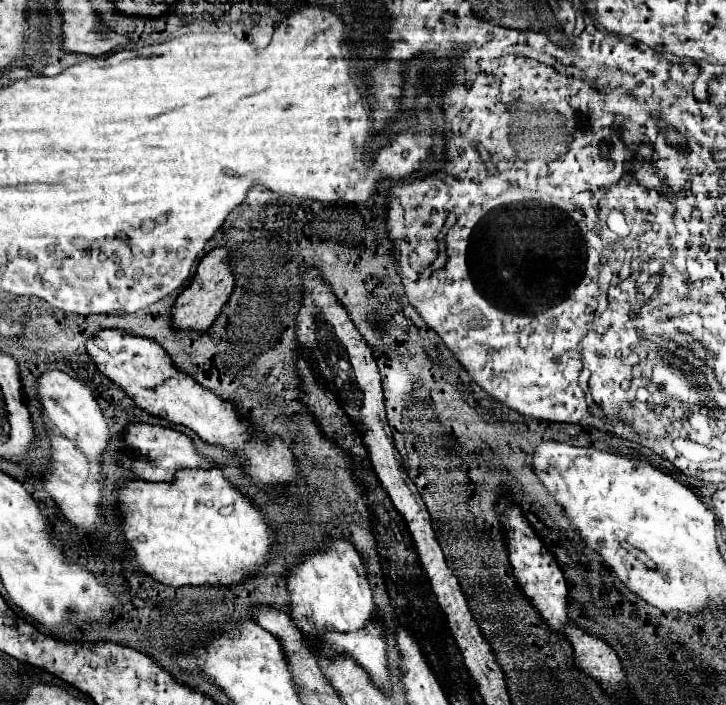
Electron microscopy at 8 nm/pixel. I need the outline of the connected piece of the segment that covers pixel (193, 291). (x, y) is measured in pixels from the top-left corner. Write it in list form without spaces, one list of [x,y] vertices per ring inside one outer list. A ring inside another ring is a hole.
[[[217,248],[211,250],[197,266],[195,276],[191,278],[189,286],[177,296],[173,308],[171,308],[171,326],[175,330],[195,330],[195,332],[205,332],[213,320],[221,314],[223,304],[227,302],[227,298],[233,292],[233,274],[231,274],[231,266],[229,266],[229,258],[227,258],[227,250],[225,248]]]

